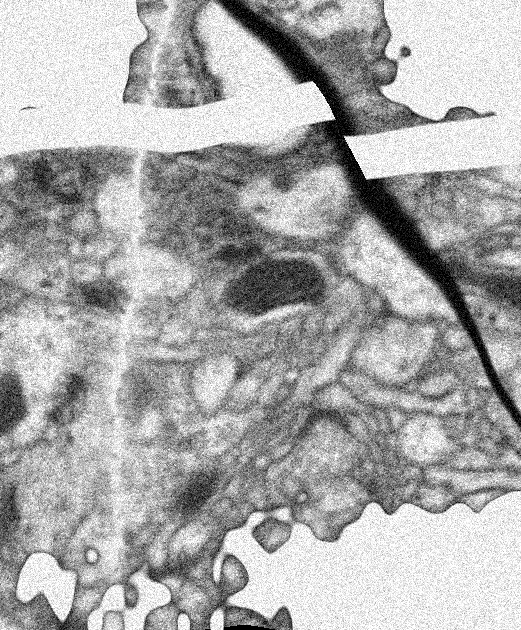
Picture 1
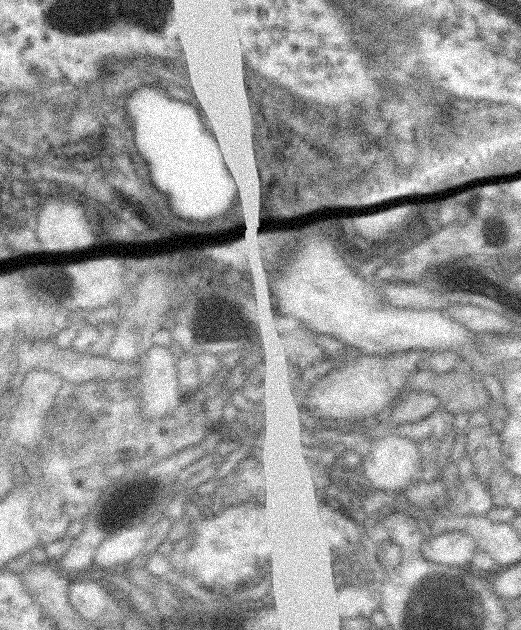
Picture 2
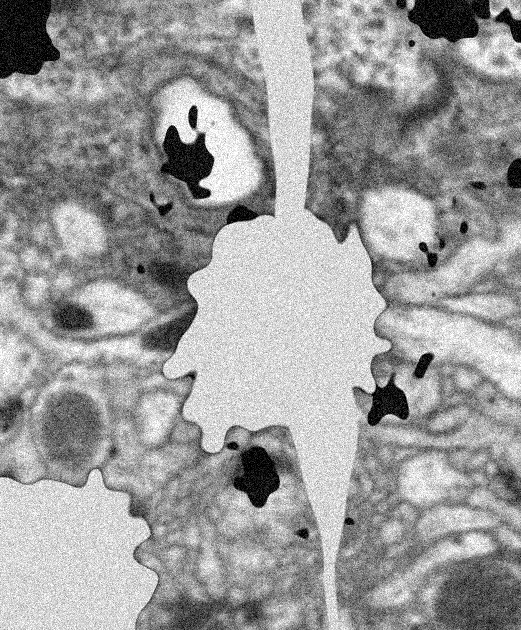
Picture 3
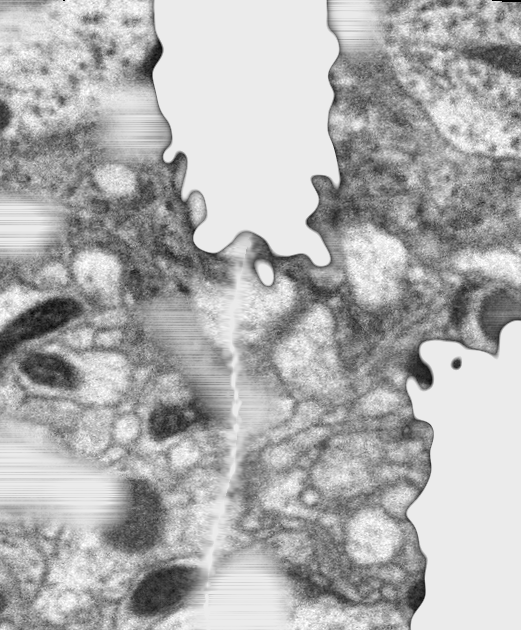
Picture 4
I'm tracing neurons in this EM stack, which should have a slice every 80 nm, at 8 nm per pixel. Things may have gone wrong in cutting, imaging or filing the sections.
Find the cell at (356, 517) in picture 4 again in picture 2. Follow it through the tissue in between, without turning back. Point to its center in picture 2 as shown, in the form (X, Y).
(393, 464)

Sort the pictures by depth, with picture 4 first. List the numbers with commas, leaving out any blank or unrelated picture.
4, 2, 1, 3

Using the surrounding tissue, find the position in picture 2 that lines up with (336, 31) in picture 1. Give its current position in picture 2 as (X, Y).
(351, 113)

